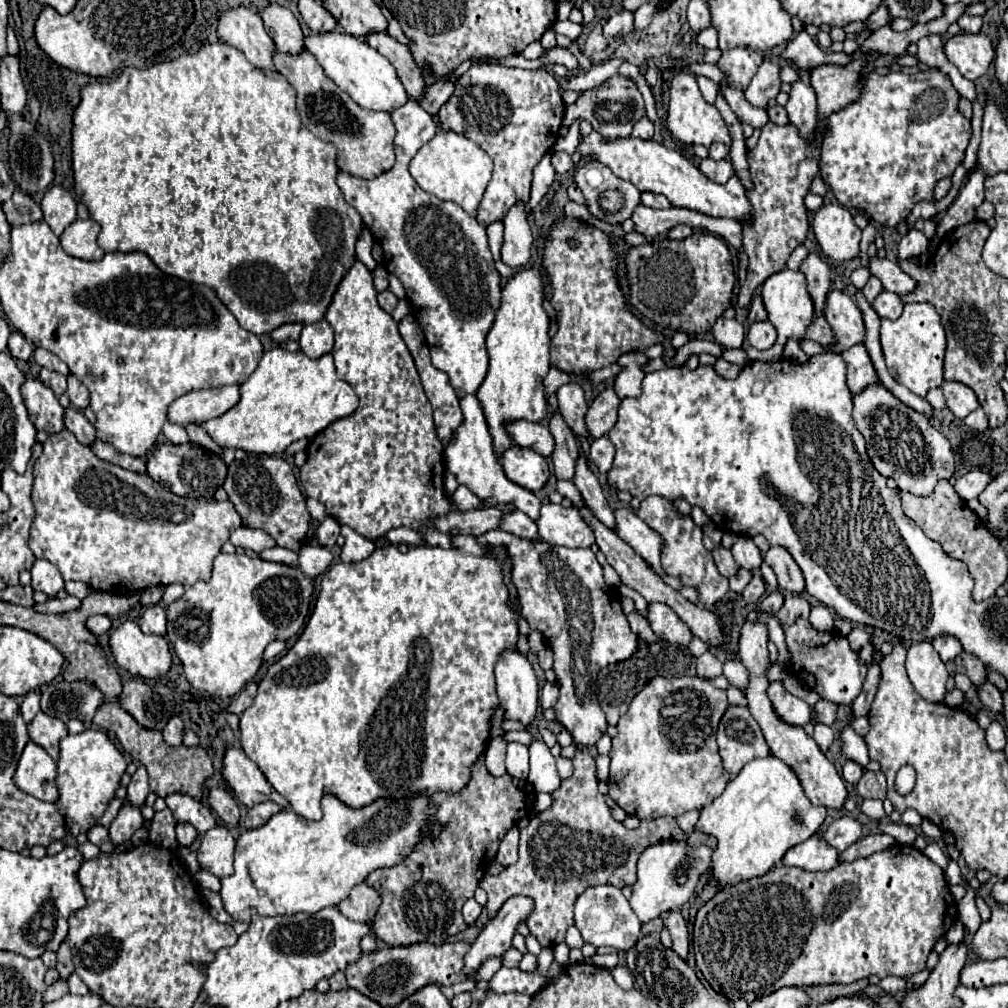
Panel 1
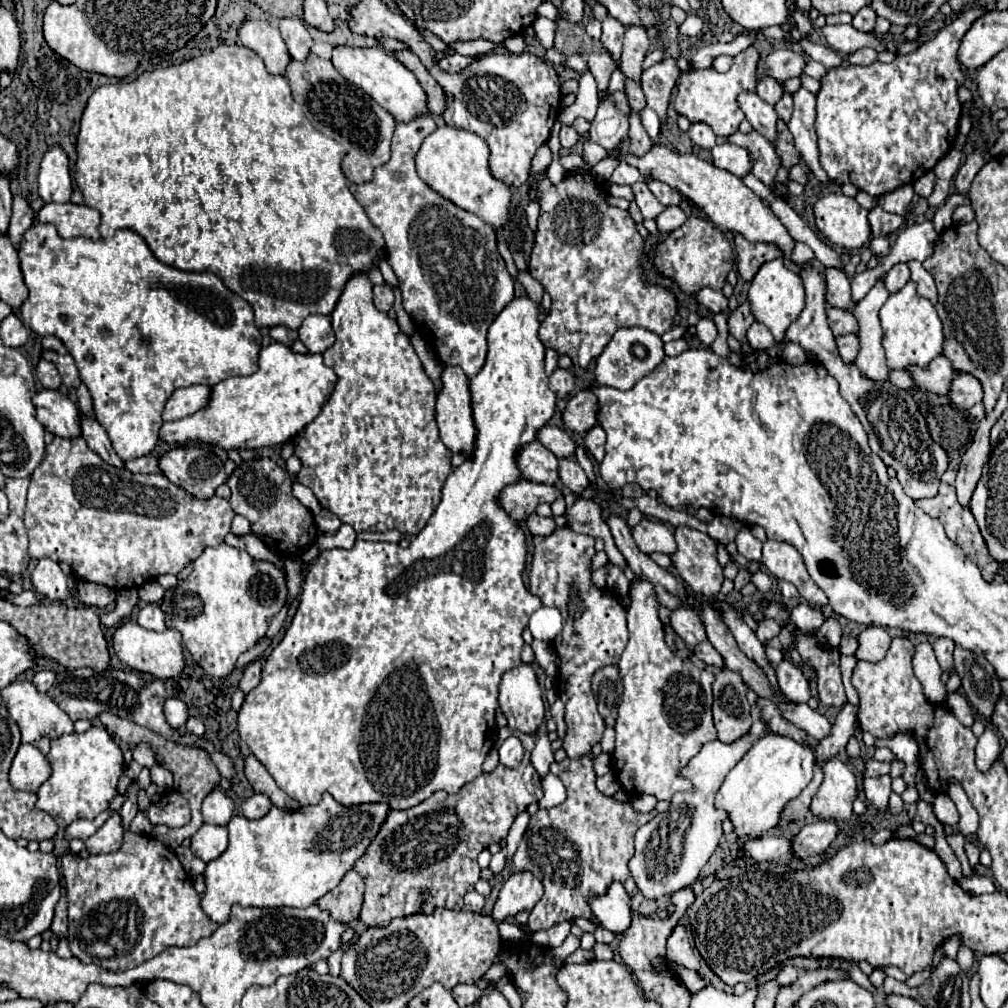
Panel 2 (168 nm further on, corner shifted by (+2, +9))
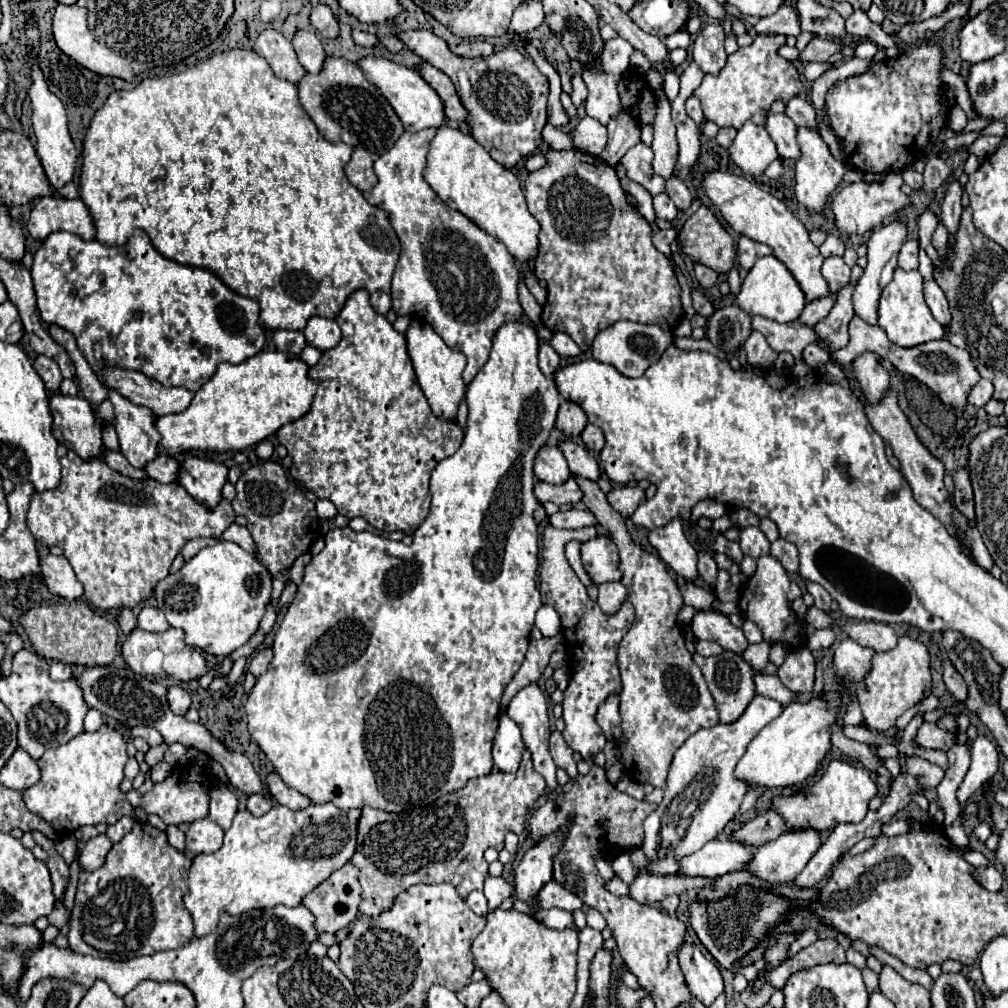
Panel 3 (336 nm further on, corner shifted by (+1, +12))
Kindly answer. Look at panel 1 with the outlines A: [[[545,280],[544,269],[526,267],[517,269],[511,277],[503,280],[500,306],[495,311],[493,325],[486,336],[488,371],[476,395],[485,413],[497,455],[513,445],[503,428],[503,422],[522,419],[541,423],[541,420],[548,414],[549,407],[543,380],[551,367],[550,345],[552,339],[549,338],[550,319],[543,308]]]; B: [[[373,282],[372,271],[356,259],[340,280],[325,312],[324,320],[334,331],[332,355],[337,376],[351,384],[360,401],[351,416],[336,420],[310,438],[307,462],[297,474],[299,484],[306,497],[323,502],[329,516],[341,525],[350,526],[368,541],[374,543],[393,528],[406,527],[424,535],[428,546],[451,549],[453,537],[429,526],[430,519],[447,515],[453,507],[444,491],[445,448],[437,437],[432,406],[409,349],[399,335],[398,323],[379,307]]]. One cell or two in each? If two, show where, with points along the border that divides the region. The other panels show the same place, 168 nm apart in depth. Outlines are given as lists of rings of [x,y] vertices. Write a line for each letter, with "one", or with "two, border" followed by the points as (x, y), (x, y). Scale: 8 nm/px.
A: one
B: one

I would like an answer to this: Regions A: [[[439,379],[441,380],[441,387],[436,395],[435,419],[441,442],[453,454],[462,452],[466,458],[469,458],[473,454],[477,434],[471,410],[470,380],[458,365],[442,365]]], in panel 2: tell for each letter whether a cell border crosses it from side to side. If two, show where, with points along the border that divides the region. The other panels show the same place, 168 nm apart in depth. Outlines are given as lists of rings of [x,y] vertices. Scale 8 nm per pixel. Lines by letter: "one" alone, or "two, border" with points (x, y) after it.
A: one

